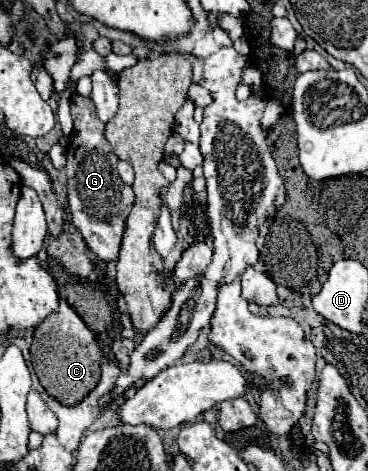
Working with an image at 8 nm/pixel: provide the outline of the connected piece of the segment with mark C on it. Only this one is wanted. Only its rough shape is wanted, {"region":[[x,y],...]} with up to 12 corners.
{"region":[[63,300],[35,328],[41,386],[79,402],[101,376],[95,336]]}

